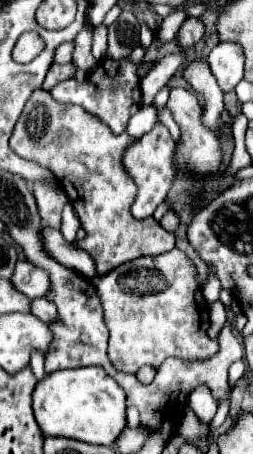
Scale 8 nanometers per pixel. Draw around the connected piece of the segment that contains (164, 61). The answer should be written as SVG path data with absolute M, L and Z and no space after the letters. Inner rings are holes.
M169 54L165 58L161 58L151 70L149 74L141 80L141 92L143 92L143 104L151 106L155 94L169 84L169 80L173 78L175 70L185 62L183 54Z

